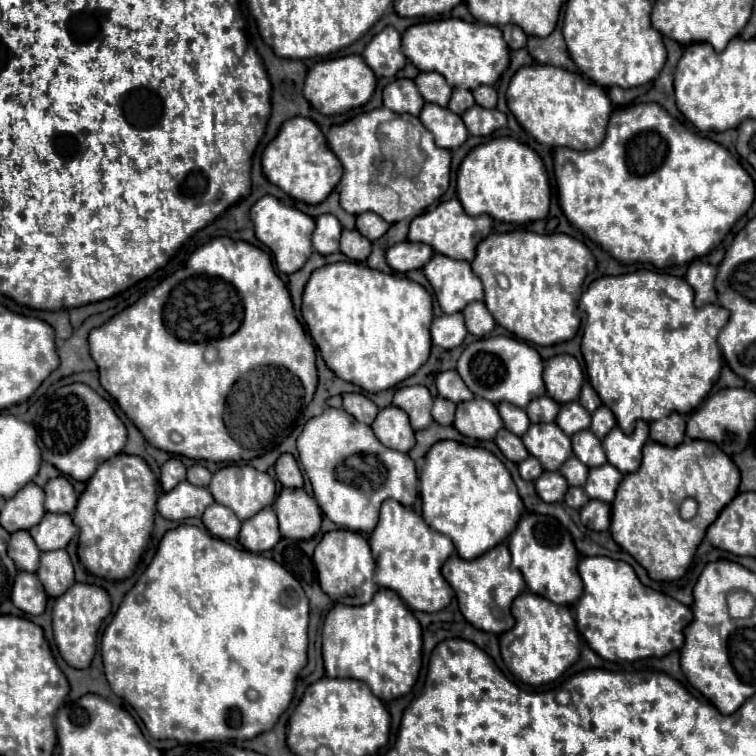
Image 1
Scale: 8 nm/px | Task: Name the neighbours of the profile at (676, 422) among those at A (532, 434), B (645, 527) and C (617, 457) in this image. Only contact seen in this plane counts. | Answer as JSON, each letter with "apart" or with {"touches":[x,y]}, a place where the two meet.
{"A":"apart","B":{"touches":[666,445]},"C":{"touches":[649,431]}}

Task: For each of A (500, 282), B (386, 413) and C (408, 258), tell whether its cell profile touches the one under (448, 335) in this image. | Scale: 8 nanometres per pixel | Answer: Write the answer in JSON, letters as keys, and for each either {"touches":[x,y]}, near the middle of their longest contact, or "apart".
{"A":"apart","B":"apart","C":"apart"}

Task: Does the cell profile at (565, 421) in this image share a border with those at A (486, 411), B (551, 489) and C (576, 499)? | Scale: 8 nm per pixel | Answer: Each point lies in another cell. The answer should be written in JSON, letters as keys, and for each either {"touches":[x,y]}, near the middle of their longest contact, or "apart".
{"A":"apart","B":"apart","C":"apart"}

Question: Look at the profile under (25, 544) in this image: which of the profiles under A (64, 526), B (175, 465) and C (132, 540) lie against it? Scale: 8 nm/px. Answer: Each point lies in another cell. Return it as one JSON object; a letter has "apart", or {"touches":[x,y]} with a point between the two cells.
{"A":{"touches":[34,541]},"B":"apart","C":"apart"}

